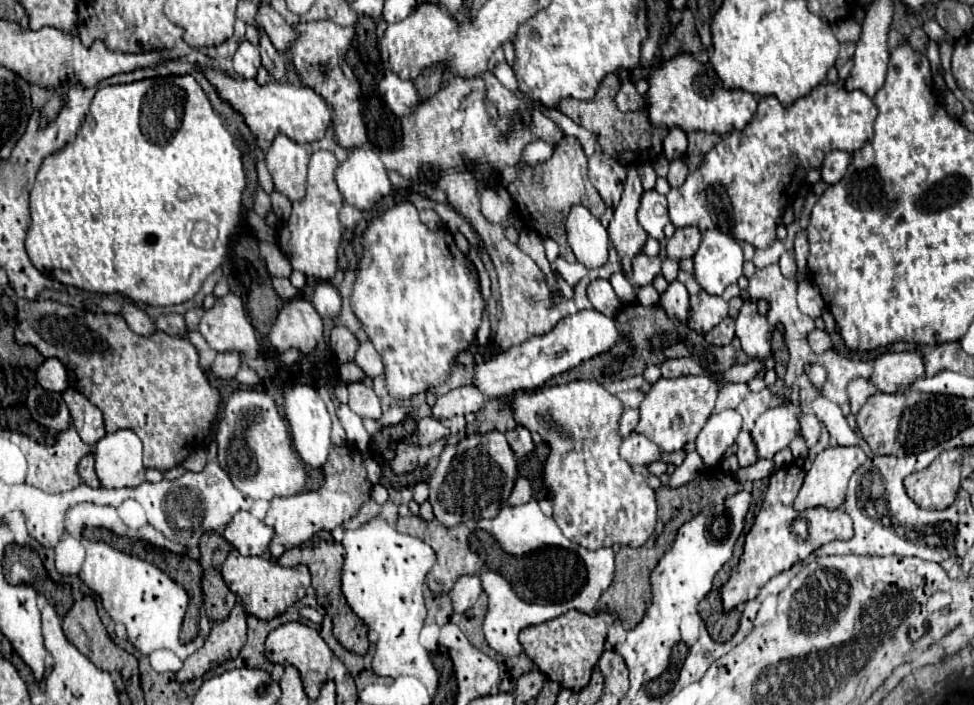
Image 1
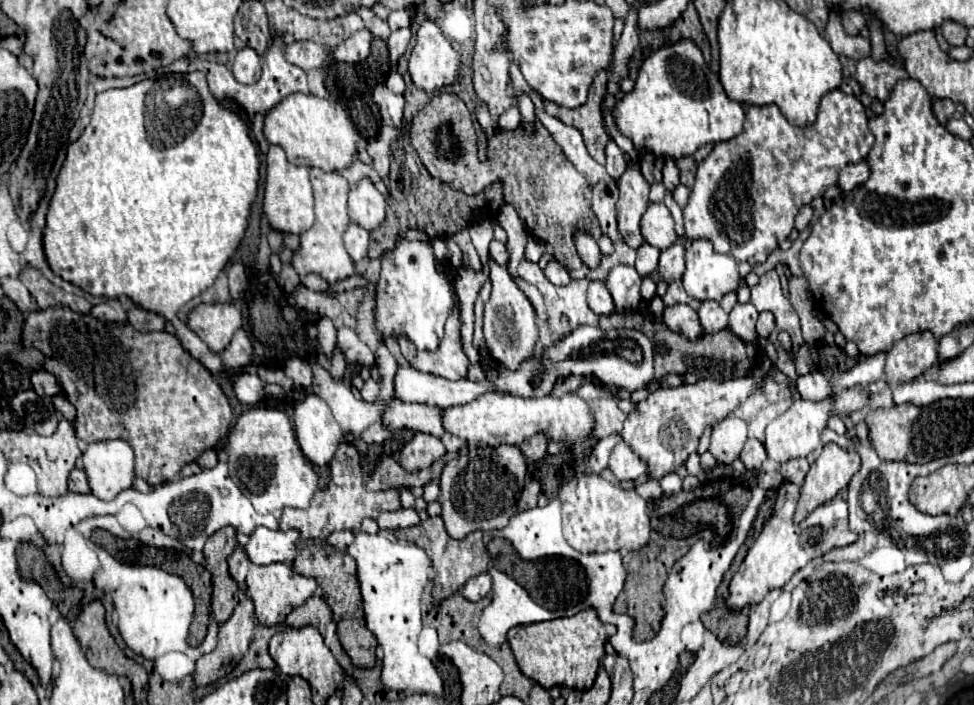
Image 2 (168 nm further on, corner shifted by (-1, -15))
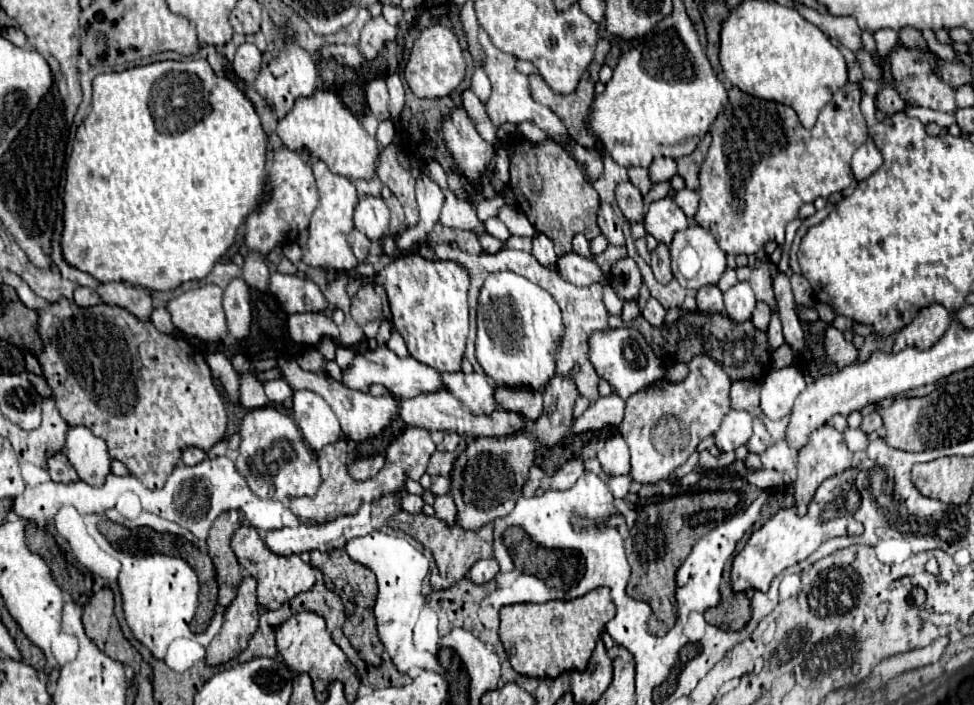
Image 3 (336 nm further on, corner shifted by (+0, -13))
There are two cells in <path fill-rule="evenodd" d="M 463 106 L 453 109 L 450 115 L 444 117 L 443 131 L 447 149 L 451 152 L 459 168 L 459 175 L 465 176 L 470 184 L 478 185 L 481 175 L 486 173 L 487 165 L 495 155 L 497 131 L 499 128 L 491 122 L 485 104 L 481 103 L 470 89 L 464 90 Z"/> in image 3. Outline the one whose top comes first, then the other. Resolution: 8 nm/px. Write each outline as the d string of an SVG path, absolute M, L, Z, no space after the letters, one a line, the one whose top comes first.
M470 89L464 90L462 102L462 107L466 110L469 121L473 123L473 127L475 127L479 136L489 144L495 144L499 128L491 122L485 104L481 103L476 94Z
M463 107L453 109L450 115L444 117L443 131L447 149L449 149L454 160L457 162L460 171L459 175L465 176L465 179L470 184L478 185L481 175L486 173L487 165L490 164L491 159L495 155L495 144L489 144L479 136L477 130L473 127L473 123L469 121L466 110Z

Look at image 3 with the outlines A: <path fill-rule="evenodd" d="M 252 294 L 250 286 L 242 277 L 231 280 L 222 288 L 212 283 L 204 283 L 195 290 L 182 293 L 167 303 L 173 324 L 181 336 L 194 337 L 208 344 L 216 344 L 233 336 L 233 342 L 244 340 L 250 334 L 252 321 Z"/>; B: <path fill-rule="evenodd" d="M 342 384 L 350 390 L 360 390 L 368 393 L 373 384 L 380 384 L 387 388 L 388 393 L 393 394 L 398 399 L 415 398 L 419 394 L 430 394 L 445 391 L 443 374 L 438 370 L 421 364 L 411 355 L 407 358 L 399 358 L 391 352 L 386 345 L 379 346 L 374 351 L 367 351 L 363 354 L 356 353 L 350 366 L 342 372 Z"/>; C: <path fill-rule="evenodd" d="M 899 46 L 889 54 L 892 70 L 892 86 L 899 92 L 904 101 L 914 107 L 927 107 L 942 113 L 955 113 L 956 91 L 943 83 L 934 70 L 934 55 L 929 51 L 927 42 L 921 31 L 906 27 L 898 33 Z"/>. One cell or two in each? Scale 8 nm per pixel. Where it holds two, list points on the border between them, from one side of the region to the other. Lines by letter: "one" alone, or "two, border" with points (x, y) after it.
A: two, border (223, 288), (221, 302), (229, 337)
B: one
C: two, border (899, 45), (914, 49), (928, 52)

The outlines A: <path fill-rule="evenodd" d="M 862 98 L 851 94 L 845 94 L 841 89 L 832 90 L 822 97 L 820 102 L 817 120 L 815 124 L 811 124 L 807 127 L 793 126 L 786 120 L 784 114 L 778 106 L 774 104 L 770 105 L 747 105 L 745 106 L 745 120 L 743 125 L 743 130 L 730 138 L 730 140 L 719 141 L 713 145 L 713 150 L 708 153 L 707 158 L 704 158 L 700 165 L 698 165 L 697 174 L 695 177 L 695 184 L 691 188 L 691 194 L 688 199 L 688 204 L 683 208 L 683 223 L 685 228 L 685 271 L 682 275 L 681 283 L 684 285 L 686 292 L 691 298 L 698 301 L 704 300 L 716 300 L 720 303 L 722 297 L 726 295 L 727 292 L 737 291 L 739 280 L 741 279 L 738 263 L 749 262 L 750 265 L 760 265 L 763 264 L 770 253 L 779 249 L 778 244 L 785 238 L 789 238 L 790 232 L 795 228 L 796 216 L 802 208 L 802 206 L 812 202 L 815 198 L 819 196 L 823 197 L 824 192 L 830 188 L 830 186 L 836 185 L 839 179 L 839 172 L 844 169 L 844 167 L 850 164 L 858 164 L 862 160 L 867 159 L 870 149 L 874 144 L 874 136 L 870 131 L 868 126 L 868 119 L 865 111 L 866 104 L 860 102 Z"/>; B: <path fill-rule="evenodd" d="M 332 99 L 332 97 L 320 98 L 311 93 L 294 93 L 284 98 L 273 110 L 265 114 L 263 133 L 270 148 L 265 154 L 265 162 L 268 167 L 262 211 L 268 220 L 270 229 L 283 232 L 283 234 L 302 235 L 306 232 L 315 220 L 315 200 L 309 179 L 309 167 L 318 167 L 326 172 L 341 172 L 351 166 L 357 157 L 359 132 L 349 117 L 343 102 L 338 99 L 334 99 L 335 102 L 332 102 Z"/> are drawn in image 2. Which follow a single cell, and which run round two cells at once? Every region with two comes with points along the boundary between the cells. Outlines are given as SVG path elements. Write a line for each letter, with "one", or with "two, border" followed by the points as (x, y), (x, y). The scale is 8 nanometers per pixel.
A: two, border (686, 240), (707, 239), (718, 252), (729, 253), (737, 263)
B: two, border (270, 145), (279, 145), (286, 158), (293, 164), (306, 165), (308, 167)

